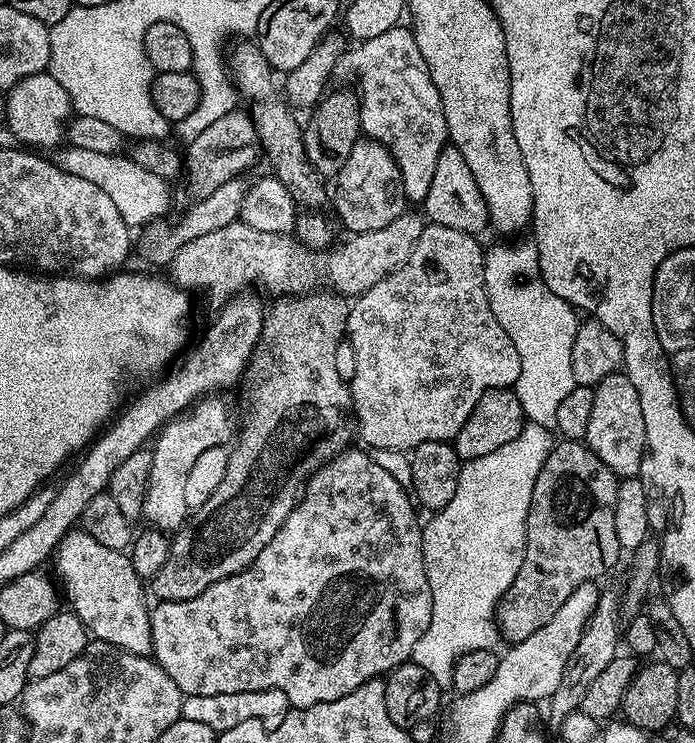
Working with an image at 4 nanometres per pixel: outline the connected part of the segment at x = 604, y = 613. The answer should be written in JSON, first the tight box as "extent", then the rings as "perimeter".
{"extent":[550,590,621,726],"perimeter":[[[607,590],[601,591],[598,606],[592,617],[589,618],[588,625],[584,627],[582,638],[578,638],[578,646],[574,646],[574,654],[570,654],[568,665],[562,674],[562,682],[558,690],[554,690],[554,694],[550,697],[553,725],[559,726],[568,715],[579,709],[582,698],[586,698],[587,688],[594,682],[594,678],[598,678],[598,674],[602,674],[602,670],[606,670],[606,666],[610,666],[612,659],[618,655],[619,648],[616,647],[621,647],[621,644],[621,597],[617,593],[615,596],[614,593],[607,592]]]}

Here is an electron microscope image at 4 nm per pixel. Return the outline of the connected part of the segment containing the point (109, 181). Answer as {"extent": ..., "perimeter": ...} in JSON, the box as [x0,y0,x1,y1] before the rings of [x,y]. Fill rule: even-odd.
{"extent":[54,146,170,230],"perimeter":[[[64,146],[55,153],[54,163],[62,170],[66,170],[66,174],[74,174],[77,178],[86,178],[86,182],[94,182],[94,186],[98,186],[112,199],[114,207],[117,208],[118,214],[122,214],[129,229],[136,230],[163,217],[160,215],[168,208],[170,184],[150,170],[130,166],[129,161],[127,159],[124,161],[122,157],[120,154],[110,156],[97,154],[94,150]]]}

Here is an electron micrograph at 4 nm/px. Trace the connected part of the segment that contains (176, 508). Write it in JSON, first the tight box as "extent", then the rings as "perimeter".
{"extent":[143,394,233,533],"perimeter":[[[211,394],[197,399],[187,411],[181,412],[180,415],[176,415],[165,423],[155,437],[156,448],[151,449],[152,465],[143,519],[149,520],[152,523],[149,525],[161,533],[175,533],[189,515],[188,475],[191,474],[192,467],[211,448],[216,448],[219,444],[226,443],[228,439],[229,441],[233,439],[232,416],[228,413],[228,404],[222,397],[224,396],[220,394]]]}

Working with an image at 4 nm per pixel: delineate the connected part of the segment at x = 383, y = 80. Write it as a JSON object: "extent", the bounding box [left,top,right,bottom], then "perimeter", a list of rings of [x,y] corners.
{"extent":[339,26,450,202],"perimeter":[[[397,26],[376,38],[361,40],[354,47],[357,48],[349,47],[340,57],[339,67],[356,76],[355,87],[360,98],[360,131],[367,139],[376,140],[390,150],[404,183],[405,197],[409,201],[422,202],[426,194],[430,194],[430,181],[434,179],[434,170],[438,167],[438,156],[444,148],[449,147],[450,141],[442,98],[438,94],[438,86],[434,86],[434,78],[430,78],[422,50],[418,50],[416,33],[411,27]]]}

